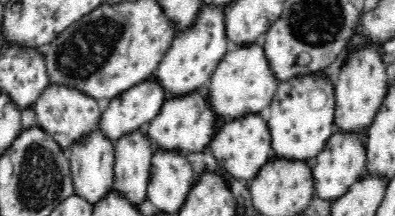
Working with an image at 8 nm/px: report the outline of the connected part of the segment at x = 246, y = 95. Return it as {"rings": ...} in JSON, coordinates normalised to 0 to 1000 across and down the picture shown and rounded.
{"rings":[[[661,194],[625,218],[582,218],[567,269],[552,287],[516,421],[522,486],[532,495],[532,519],[542,523],[544,593],[559,597],[580,565],[628,532],[653,532],[661,509],[684,491],[704,394],[704,375],[689,356],[678,319],[678,282],[663,236]]]}

